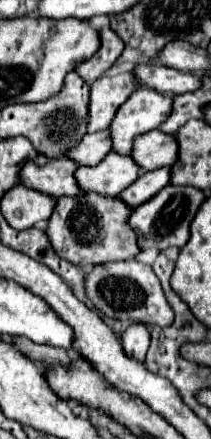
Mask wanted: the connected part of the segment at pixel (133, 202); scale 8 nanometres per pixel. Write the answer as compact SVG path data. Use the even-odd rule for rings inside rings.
M160 167L156 171L148 171L148 173L140 175L126 191L120 193L120 197L130 207L138 207L138 205L146 203L150 197L154 197L168 183L170 183L170 167Z

